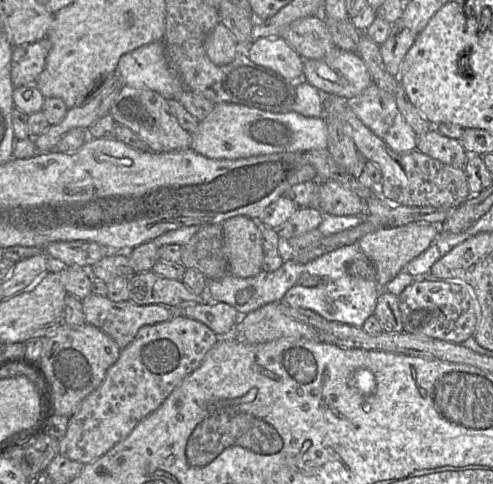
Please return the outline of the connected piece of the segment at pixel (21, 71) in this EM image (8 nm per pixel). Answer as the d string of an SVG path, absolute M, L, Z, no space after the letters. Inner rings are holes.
M47 37L34 43L13 47L10 79L14 88L36 86L36 79L45 67L50 50Z

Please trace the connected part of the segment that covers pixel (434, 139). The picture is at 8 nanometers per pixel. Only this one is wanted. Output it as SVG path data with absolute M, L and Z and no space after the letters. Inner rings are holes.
M434 127L417 138L416 150L455 168L464 169L468 153L459 140L440 134Z

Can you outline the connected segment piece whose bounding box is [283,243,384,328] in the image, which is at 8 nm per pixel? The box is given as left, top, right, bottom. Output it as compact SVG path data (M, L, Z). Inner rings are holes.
M355 243L325 253L308 263L297 263L299 267L302 267L302 270L306 270L310 275L318 277L320 282L315 287L304 287L299 284L294 285L286 292L283 301L291 307L312 310L328 322L336 321L362 328L366 319L374 314L377 299L384 289L381 289L376 281L367 281L360 277L353 277L347 273L348 263L360 251L357 243ZM331 301L335 304L335 313L329 313L326 310L326 302L330 303Z

